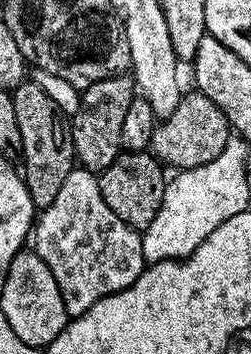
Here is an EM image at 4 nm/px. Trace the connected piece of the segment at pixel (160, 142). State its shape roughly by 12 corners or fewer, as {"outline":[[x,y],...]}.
{"outline":[[187,90],[156,123],[149,151],[168,169],[213,162],[232,126]]}

